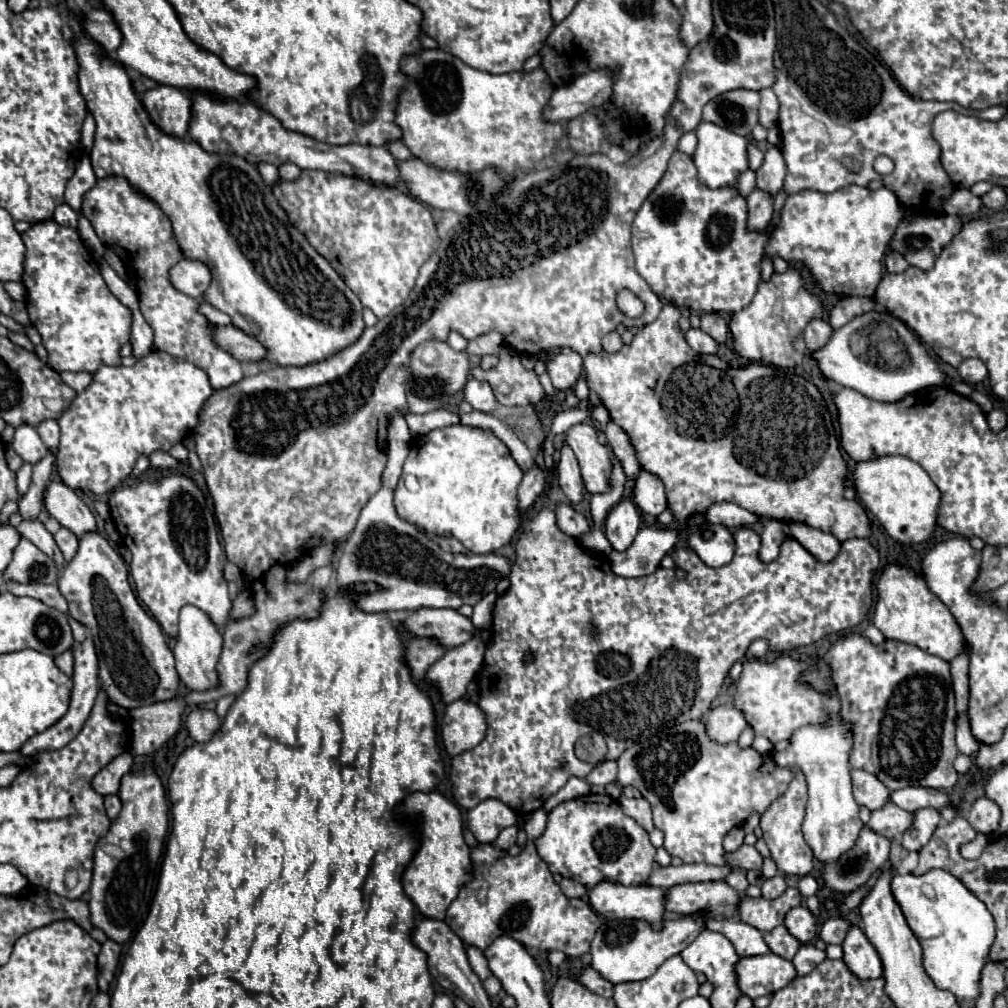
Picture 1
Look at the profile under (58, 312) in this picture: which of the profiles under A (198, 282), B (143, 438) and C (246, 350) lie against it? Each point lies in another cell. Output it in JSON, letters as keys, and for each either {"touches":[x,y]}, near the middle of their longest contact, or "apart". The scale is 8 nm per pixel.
{"A":"apart","B":{"touches":[108,365]},"C":"apart"}

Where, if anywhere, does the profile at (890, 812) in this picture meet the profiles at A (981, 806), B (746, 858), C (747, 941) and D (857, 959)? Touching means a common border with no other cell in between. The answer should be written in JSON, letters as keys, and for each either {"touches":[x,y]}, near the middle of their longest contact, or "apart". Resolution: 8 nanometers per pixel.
{"A":"apart","B":"apart","C":"apart","D":"apart"}

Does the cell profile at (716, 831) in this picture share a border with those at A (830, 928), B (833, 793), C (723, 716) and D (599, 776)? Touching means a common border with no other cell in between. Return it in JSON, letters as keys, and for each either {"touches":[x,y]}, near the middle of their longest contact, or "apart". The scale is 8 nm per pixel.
{"A":"apart","B":{"touches":[775,763]},"C":{"touches":[712,740]},"D":{"touches":[616,770]}}

